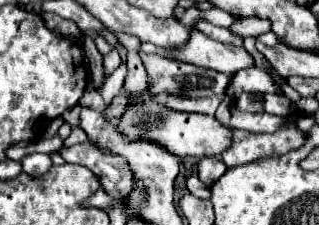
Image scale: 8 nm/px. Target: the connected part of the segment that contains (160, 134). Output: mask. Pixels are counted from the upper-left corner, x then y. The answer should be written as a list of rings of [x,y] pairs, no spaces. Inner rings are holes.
[[[116,34],[116,38],[128,50],[128,60],[126,60],[126,64],[128,64],[128,78],[124,82],[124,88],[126,88],[126,92],[132,98],[140,100],[138,106],[130,106],[128,112],[124,114],[124,118],[120,118],[120,122],[118,122],[118,130],[120,132],[124,132],[128,136],[150,138],[150,140],[162,144],[164,148],[168,148],[172,154],[176,154],[180,158],[184,158],[184,156],[196,156],[196,158],[220,156],[224,150],[230,148],[232,128],[222,126],[214,116],[172,112],[172,110],[166,110],[162,104],[158,104],[156,96],[152,96],[148,92],[148,76],[146,76],[142,60],[138,56],[138,52],[140,52],[140,40],[132,38],[130,34]]]

